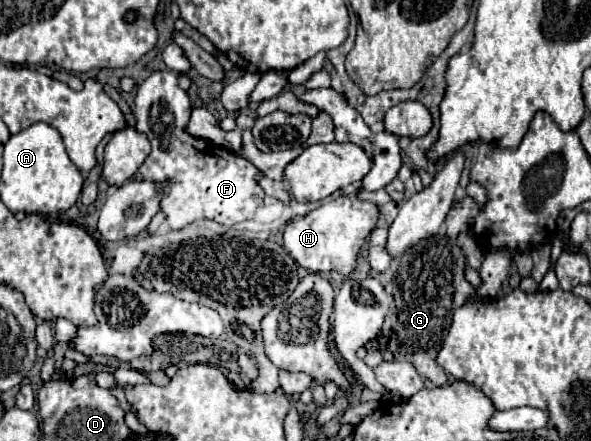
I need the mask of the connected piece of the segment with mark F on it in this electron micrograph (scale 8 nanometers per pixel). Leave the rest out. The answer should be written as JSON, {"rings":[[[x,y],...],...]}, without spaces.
{"rings":[[[154,71],[140,83],[134,99],[136,129],[148,133],[152,143],[152,153],[146,157],[140,173],[144,179],[158,183],[166,183],[168,179],[174,181],[168,185],[166,199],[160,203],[166,213],[166,223],[172,229],[182,229],[196,219],[214,219],[222,225],[252,219],[256,207],[264,199],[264,191],[256,183],[260,171],[244,157],[192,137],[186,131],[190,111],[190,99],[186,91],[180,89],[174,71]]]}

